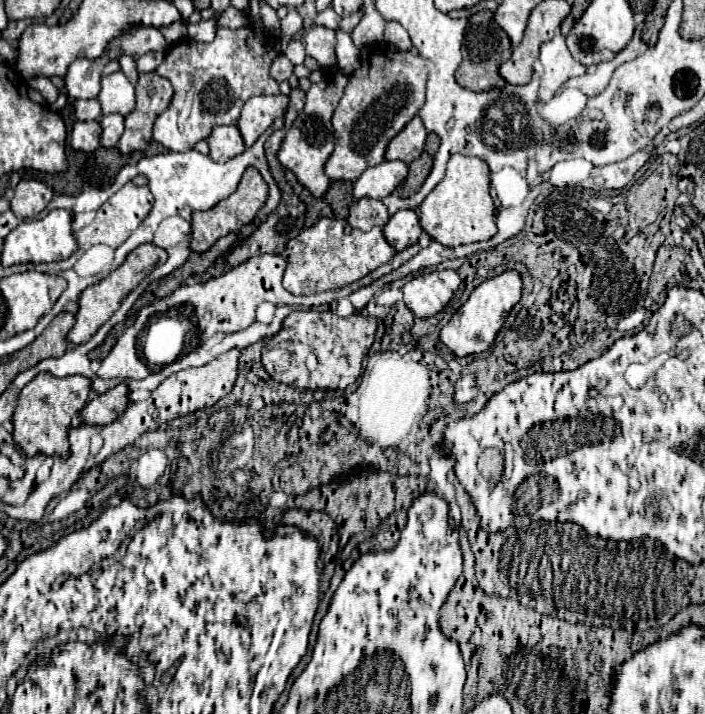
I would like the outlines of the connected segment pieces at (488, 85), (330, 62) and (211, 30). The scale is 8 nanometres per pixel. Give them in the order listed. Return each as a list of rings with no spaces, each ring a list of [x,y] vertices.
[[[484,9],[484,11],[476,11],[474,15],[468,17],[468,29],[466,29],[466,37],[464,37],[464,61],[456,71],[456,81],[472,91],[488,91],[494,87],[504,87],[506,81],[504,77],[500,77],[498,67],[502,61],[508,61],[508,57],[512,55],[512,45],[508,35],[502,31],[502,27],[494,21],[494,13]]]
[[[312,27],[304,39],[306,55],[318,61],[322,69],[336,67],[336,31],[328,27]]]
[[[200,21],[196,27],[188,27],[188,35],[194,41],[212,41],[216,33],[216,21]]]

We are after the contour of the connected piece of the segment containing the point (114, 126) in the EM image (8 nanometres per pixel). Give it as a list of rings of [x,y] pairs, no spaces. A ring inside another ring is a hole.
[[[116,113],[114,115],[106,115],[106,117],[100,119],[100,125],[104,129],[100,143],[104,147],[116,147],[118,139],[124,133],[124,117],[122,115],[116,115]]]

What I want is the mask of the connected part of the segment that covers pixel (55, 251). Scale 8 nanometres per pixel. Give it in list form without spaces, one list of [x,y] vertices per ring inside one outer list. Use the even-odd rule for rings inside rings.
[[[54,209],[42,219],[22,221],[14,231],[10,231],[4,239],[2,249],[2,265],[18,265],[18,263],[52,263],[68,259],[78,249],[78,243],[72,235],[72,211]]]

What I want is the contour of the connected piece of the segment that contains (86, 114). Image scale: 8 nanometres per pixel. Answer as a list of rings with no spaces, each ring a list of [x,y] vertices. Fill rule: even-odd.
[[[88,99],[88,101],[74,101],[74,115],[78,121],[94,121],[100,117],[102,107],[98,103],[98,99]]]

